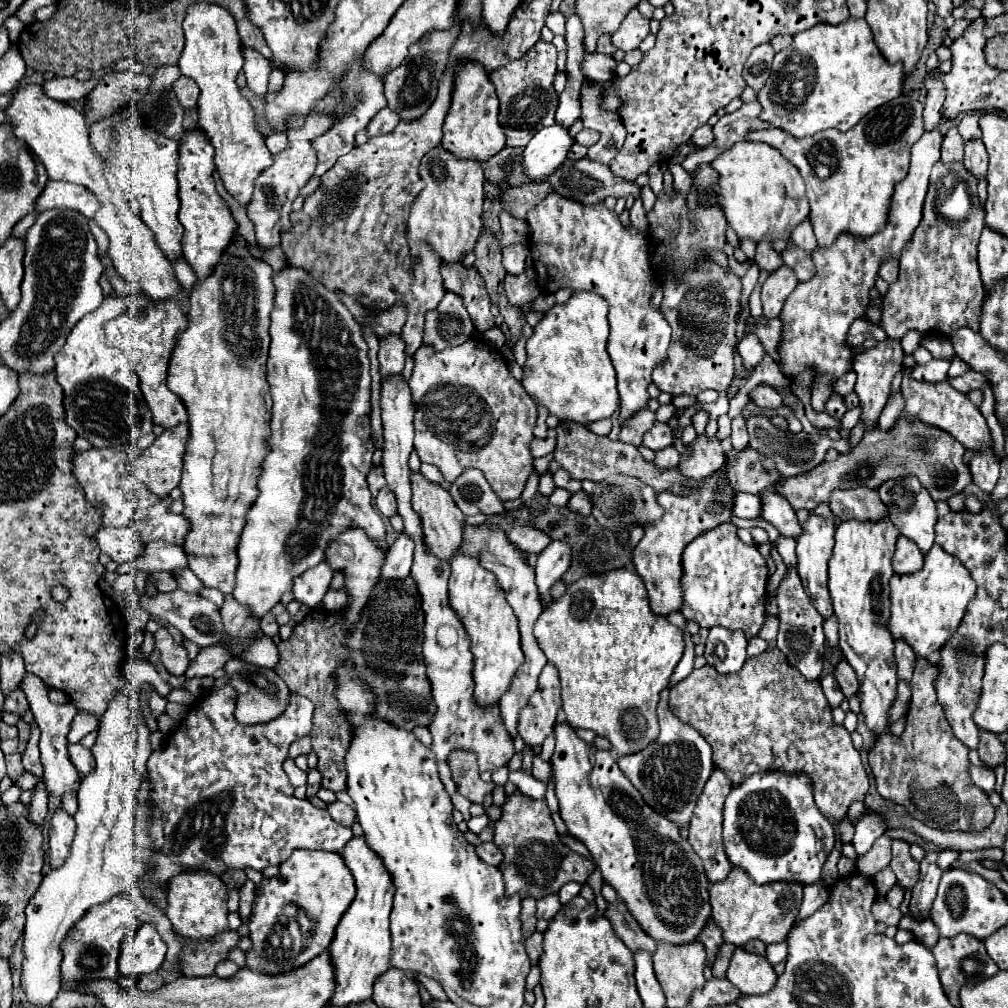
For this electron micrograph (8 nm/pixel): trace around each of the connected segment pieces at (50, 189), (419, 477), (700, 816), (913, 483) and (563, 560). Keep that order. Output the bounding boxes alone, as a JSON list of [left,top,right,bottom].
[[35,180,99,218],[411,472,465,558],[689,768,733,884],[879,476,939,552],[535,540,571,604]]

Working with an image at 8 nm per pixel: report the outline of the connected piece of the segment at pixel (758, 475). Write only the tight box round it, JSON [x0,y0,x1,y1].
[725,448,779,494]

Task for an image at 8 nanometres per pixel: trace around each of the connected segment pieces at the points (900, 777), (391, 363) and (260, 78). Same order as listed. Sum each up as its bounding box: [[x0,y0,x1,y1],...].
[[869,658,993,830],[379,336,405,378],[243,48,271,94]]

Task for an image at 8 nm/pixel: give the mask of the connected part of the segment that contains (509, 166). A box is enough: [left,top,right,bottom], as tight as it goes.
[483,148,525,186]

